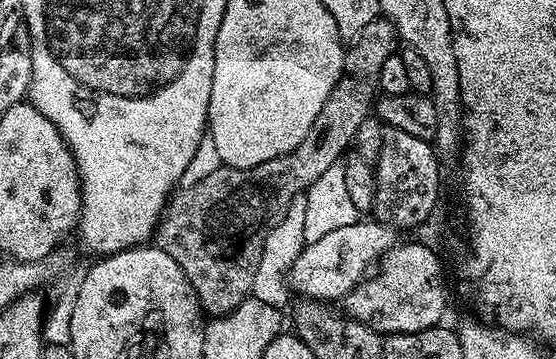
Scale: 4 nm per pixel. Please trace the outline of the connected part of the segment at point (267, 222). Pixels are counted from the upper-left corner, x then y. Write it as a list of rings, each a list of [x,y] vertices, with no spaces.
[[[384,17],[371,21],[371,25],[363,29],[361,36],[348,44],[337,87],[331,91],[331,97],[327,97],[327,105],[319,109],[319,117],[315,117],[315,125],[307,129],[307,137],[303,137],[303,141],[299,141],[299,145],[295,145],[291,153],[275,157],[271,161],[263,161],[263,165],[254,167],[223,165],[215,169],[215,173],[203,177],[203,181],[195,181],[195,185],[190,187],[181,187],[170,198],[161,222],[157,225],[156,246],[162,247],[164,251],[171,253],[171,257],[175,257],[175,262],[179,264],[179,269],[183,269],[187,281],[191,281],[197,300],[210,316],[231,313],[244,299],[250,298],[252,282],[259,269],[267,235],[286,216],[295,195],[308,191],[326,169],[342,162],[341,154],[345,150],[349,151],[354,146],[359,125],[364,118],[371,115],[379,98],[379,72],[383,69],[387,57],[398,54],[398,51],[397,27],[392,21]]]

